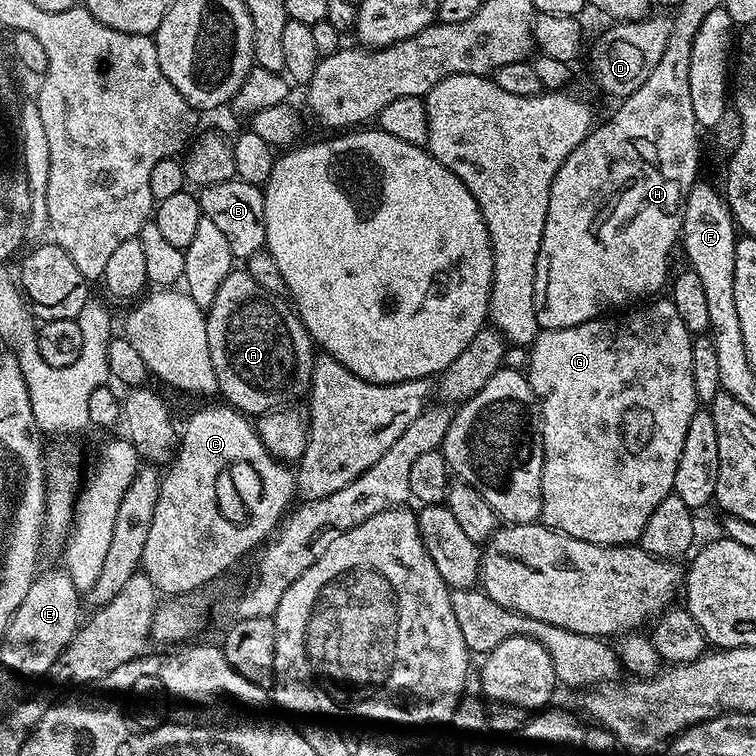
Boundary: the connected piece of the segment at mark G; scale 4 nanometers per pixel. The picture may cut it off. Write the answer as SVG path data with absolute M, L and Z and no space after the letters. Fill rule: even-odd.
M653 299L653 304L648 304L645 308L640 308L637 312L632 312L624 321L619 324L616 320L604 320L605 318L597 318L587 320L573 328L550 328L540 330L536 333L535 340L530 345L528 352L528 366L526 375L530 386L534 390L540 409L540 437L544 443L544 461L542 462L542 510L540 511L540 520L546 527L554 529L555 532L564 532L568 536L573 536L579 540L586 542L594 542L595 544L626 544L635 545L639 541L642 534L642 526L646 526L646 518L650 518L650 514L654 514L658 502L662 502L662 498L673 495L674 492L674 474L678 470L678 458L682 458L682 442L686 442L686 430L690 426L690 418L694 418L694 414L698 410L698 401L694 394L694 370L690 370L690 358L692 357L692 341L693 333L689 332L686 322L682 322L682 318L678 314L678 310L674 310L671 299L664 300Z

